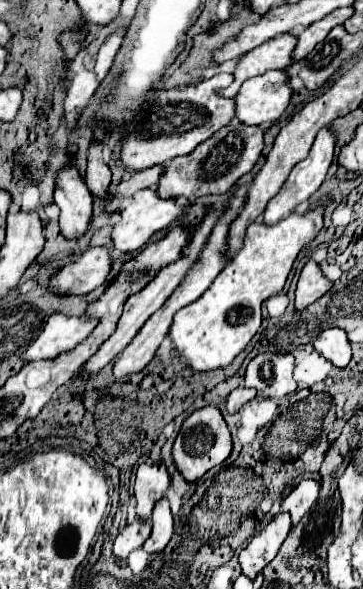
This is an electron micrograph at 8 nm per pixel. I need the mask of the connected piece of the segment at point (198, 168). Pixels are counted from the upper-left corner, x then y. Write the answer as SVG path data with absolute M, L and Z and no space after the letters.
M232 121L224 129L216 131L216 135L200 143L200 147L192 151L192 155L168 161L160 175L156 191L162 199L186 199L186 201L192 201L202 195L224 195L242 175L246 175L256 165L262 147L264 133L258 127L246 127L240 121Z

